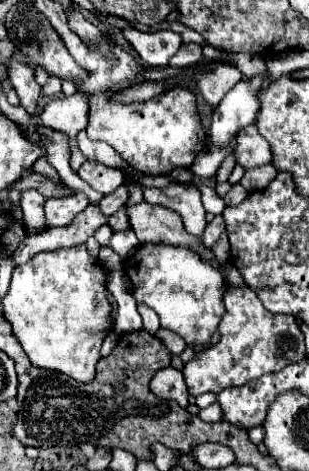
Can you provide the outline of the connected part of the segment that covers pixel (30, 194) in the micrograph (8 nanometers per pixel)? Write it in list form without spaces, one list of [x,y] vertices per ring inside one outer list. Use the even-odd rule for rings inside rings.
[[[27,190],[21,194],[23,224],[25,224],[27,234],[41,234],[47,230],[43,204],[45,204],[45,198],[37,190]]]

